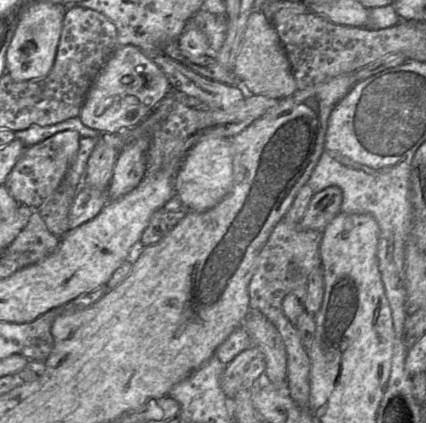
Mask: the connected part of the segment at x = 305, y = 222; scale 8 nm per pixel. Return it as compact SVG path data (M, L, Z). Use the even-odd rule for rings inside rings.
M330 186L314 194L299 226L305 230L323 232L341 212L342 199L342 190L337 186Z

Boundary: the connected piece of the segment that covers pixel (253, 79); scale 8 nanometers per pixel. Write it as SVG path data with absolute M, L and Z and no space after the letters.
M253 10L248 17L233 72L248 94L282 99L298 90L291 64L279 36L270 17L261 10Z

